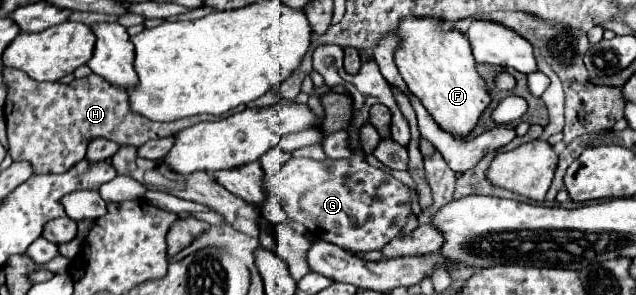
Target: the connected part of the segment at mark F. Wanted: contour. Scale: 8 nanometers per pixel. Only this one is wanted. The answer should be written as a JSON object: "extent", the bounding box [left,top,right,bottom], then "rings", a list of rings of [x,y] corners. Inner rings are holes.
{"extent":[395,16,491,138],"rings":[[[405,16],[405,18],[401,18],[399,28],[397,28],[399,44],[395,50],[395,64],[397,64],[399,74],[403,76],[405,84],[409,86],[409,90],[423,102],[423,106],[429,110],[429,114],[439,124],[439,128],[447,130],[455,138],[463,138],[475,128],[477,118],[489,106],[491,98],[489,98],[483,78],[475,70],[475,60],[473,60],[471,44],[469,44],[467,36],[463,32],[459,32],[457,28],[445,28],[447,24],[449,22],[439,20],[435,16]]]}

